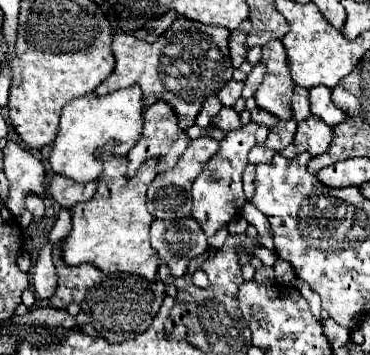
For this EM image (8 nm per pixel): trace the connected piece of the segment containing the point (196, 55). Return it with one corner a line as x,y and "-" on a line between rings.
177,17
177,21
155,43
145,43
127,33
115,33
111,45
115,69
95,89
95,95
107,95
117,89
139,85
143,91
143,107
163,101
177,113
179,127
187,129
195,123
203,99
217,95
233,75
227,43
229,31
223,27
199,25
197,21
189,21
185,17

